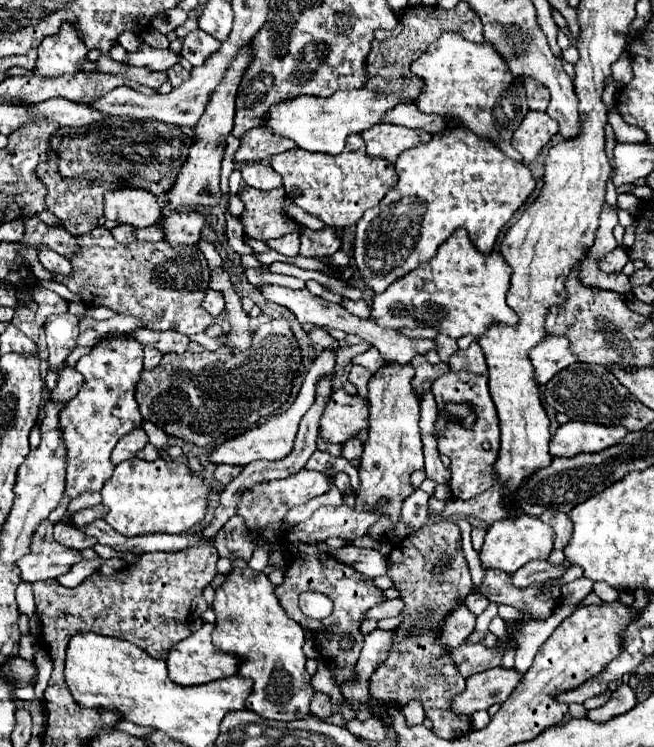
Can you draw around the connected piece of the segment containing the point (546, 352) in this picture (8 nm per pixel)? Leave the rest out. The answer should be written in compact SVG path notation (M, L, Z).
M548 335L532 349L530 357L536 369L536 381L540 385L546 385L560 369L578 361L578 357L570 349L566 335Z

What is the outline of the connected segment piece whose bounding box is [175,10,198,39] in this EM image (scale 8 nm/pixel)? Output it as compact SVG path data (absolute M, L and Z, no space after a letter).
M191 10L188 13L188 20L180 26L179 28L175 29L175 33L178 38L183 39L188 35L188 33L192 32L198 27L198 20L197 20L197 15L195 10Z

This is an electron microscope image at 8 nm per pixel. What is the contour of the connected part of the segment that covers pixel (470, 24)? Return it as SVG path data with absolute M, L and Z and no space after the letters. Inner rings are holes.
M460 1L454 9L442 9L438 5L416 5L416 7L406 7L406 11L398 17L402 31L396 37L390 37L386 41L374 41L372 49L368 53L366 59L366 71L368 71L368 79L364 89L376 91L376 93L396 93L400 97L408 97L412 101L416 101L424 89L424 79L420 79L418 75L412 73L410 65L412 61L416 61L426 47L436 41L442 33L446 31L456 31L460 35L466 33L482 33L482 25L480 25L480 17L476 17L476 13L472 13L472 9L468 9L468 3Z

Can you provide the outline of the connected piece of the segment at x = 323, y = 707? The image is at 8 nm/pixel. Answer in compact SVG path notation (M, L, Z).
M316 693L316 697L312 699L312 715L316 715L316 717L332 715L332 707L330 707L330 697L328 695Z

